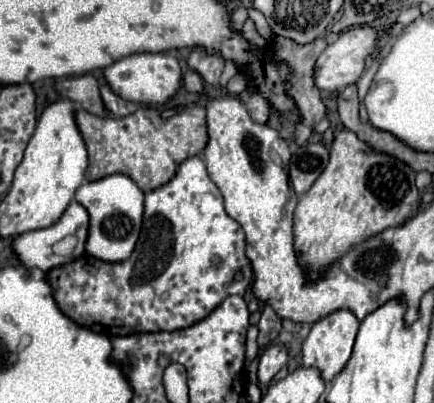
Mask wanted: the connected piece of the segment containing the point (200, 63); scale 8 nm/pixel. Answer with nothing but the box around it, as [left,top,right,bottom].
[187,49,225,85]

